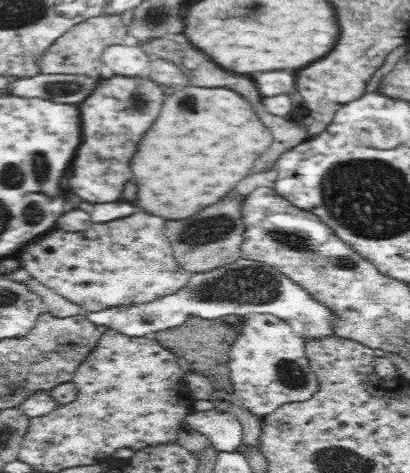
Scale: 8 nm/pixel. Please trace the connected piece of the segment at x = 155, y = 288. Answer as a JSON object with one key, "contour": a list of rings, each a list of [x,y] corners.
{"contour":[[[134,213],[126,219],[112,223],[92,224],[86,231],[70,233],[56,229],[42,237],[40,241],[26,245],[20,253],[20,267],[44,287],[66,299],[91,308],[106,309],[120,304],[145,302],[168,295],[188,279],[191,272],[180,268],[174,259],[164,221],[146,213]]]}

